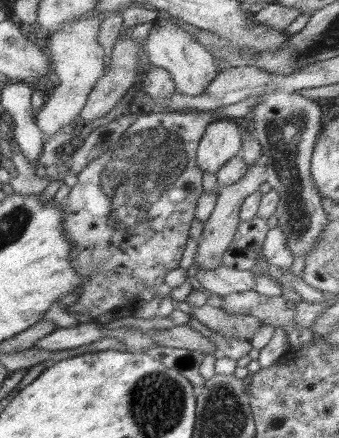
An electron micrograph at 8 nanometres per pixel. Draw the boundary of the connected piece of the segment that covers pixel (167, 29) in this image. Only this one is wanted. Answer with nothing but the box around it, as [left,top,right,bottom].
[145,17,220,95]

